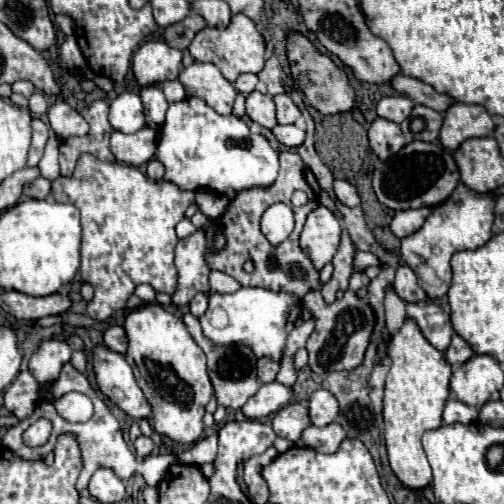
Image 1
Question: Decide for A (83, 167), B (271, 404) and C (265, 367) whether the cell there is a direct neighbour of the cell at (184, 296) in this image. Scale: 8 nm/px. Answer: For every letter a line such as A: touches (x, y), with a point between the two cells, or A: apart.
A: touches (175, 266)
B: apart
C: apart

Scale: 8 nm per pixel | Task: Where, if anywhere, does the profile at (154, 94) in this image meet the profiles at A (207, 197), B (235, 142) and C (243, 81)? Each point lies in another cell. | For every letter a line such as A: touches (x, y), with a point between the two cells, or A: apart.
A: apart
B: touches (164, 118)
C: apart

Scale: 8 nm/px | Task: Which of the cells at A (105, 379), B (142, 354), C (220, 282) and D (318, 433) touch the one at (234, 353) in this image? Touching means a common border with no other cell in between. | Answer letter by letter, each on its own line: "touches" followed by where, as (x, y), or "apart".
A: apart
B: touches (202, 351)
C: apart
D: apart

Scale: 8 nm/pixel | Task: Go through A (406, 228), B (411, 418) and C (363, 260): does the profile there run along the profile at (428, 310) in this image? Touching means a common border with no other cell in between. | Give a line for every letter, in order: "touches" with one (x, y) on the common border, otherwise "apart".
A: apart
B: touches (425, 336)
C: apart

